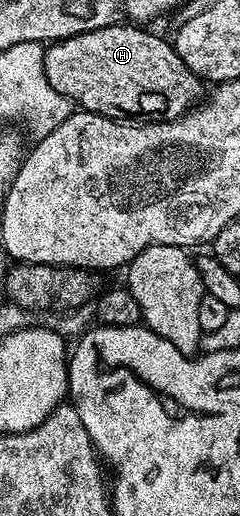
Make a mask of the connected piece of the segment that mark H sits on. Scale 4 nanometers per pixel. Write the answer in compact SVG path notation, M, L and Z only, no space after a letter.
M119 23L53 42L47 48L44 59L48 83L52 83L52 87L56 87L56 91L67 97L79 110L87 113L115 119L158 119L164 115L165 120L175 121L183 117L203 100L204 82L188 71L188 67L184 67L184 59L176 55L173 44L167 38L165 41L146 29L149 28L134 23Z

